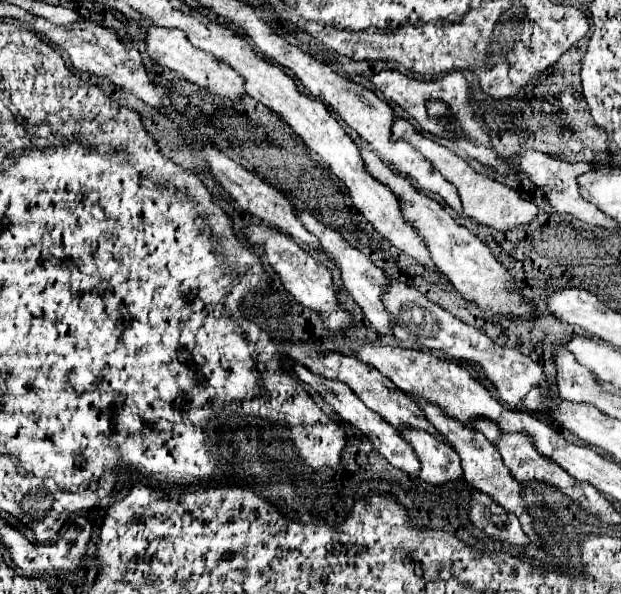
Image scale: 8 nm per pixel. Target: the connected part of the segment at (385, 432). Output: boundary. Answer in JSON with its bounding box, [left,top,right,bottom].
[295,364,421,476]

